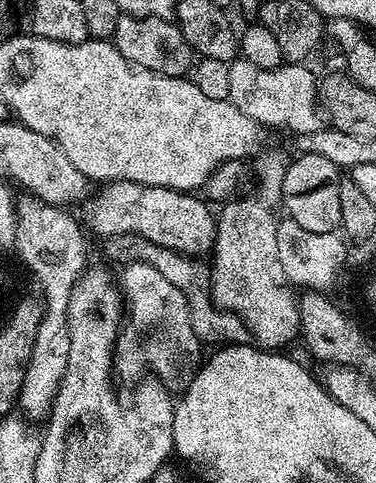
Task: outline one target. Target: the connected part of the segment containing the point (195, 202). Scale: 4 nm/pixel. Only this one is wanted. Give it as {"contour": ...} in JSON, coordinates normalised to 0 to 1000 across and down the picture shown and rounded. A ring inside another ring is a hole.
{"contour":[[[287,375],[266,391],[274,393],[234,408],[218,427],[218,455],[229,472],[239,480],[245,474],[269,495],[367,487],[402,505],[449,513],[505,536],[527,536],[548,524],[553,530],[569,518],[577,449],[537,406],[484,391],[370,383],[359,375]]]}

